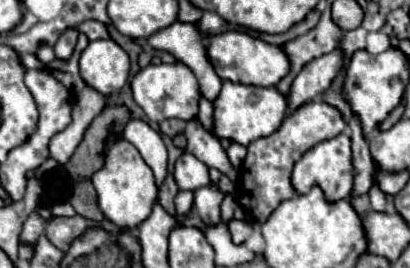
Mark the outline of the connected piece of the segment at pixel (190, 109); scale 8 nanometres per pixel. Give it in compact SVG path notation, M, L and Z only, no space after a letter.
M182 62L148 64L132 78L132 94L138 106L144 110L144 114L154 122L162 122L166 118L192 120L198 116L198 102L202 98L194 72Z

